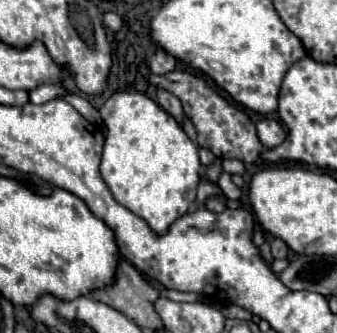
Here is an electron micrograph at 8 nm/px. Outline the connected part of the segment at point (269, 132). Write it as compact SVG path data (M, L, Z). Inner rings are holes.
M263 118L257 122L257 136L265 148L275 148L285 140L285 130L277 120Z

